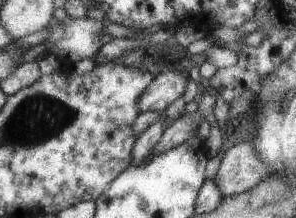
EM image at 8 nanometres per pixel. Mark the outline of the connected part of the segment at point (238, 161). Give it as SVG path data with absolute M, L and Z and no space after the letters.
M246 141L225 150L212 180L228 196L250 190L270 174L271 170L259 161L254 147Z

